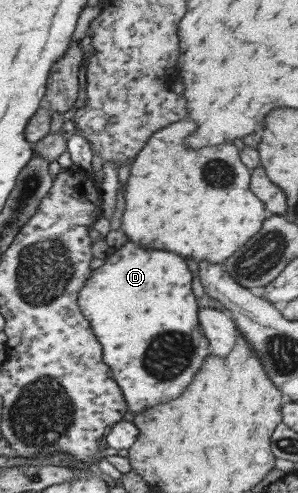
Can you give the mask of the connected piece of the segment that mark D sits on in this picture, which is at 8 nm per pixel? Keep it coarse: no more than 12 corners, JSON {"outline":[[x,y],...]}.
{"outline":[[125,243],[77,305],[129,417],[209,340],[177,253]]}

